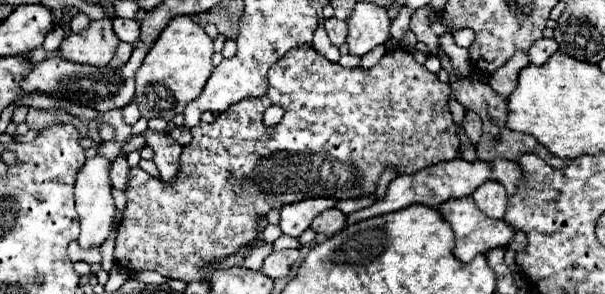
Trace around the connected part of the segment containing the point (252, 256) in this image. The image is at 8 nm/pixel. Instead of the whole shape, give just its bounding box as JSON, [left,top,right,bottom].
[243,244,272,271]

